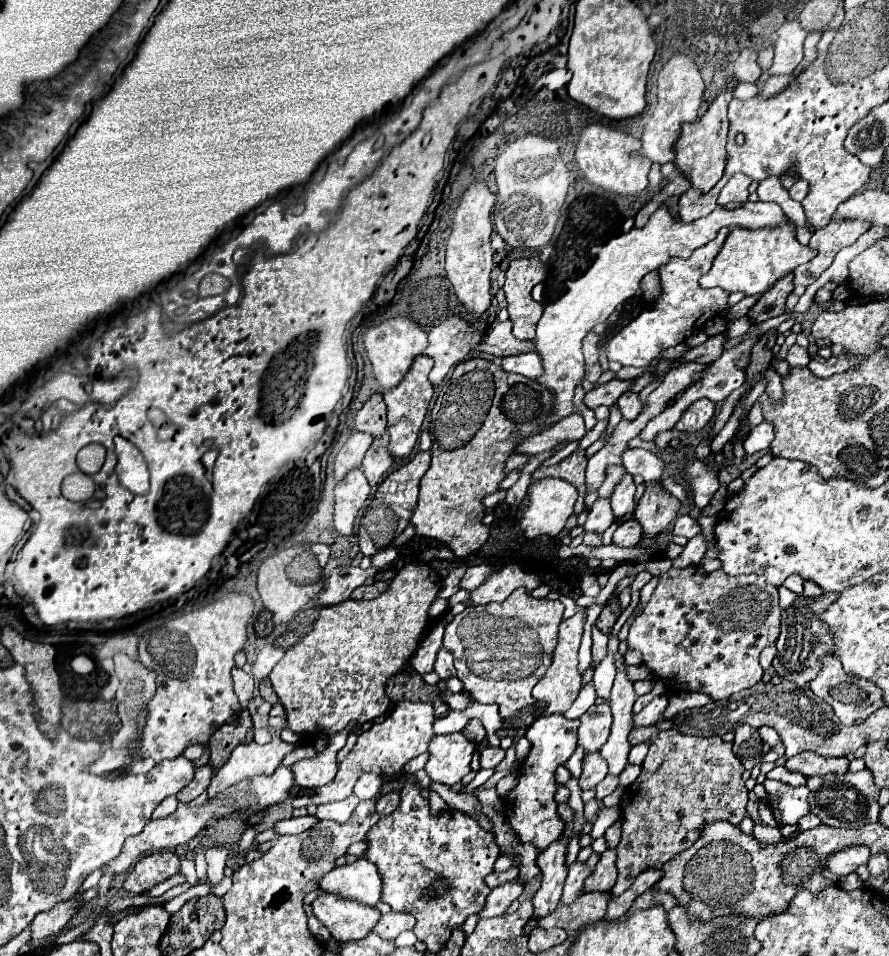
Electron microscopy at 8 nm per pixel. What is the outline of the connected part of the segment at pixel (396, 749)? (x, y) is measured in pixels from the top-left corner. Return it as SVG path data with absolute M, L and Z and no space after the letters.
M401 702L395 706L395 710L391 710L383 722L373 724L369 730L365 730L359 738L355 748L349 752L349 756L339 764L337 776L331 784L317 788L315 792L307 792L307 794L299 794L293 796L293 808L307 808L311 804L321 806L321 804L329 804L329 802L337 802L347 798L353 792L355 782L359 780L361 774L365 772L373 772L377 776L387 776L387 778L395 778L403 772L403 766L423 754L433 738L433 724L435 724L435 714L433 714L433 706L429 702Z

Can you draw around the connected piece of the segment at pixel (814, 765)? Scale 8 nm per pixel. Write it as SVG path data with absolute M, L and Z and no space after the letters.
M801 752L785 762L785 768L791 772L799 772L803 776L823 776L827 772L845 774L849 770L849 758L823 758L815 752Z

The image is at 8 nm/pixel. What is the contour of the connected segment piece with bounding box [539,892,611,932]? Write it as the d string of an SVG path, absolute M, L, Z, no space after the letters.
M585 892L569 906L559 904L555 912L545 916L545 920L539 920L539 926L545 930L559 926L567 932L577 932L587 924L601 922L609 900L611 900L611 892Z

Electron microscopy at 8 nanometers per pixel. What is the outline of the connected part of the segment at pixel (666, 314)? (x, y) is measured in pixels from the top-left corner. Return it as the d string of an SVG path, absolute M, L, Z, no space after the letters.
M721 228L711 242L693 250L693 254L687 260L671 258L665 266L659 268L659 276L661 276L661 284L663 284L663 296L659 298L659 308L643 310L635 320L631 320L625 328L621 328L607 342L609 362L621 362L623 366L647 368L665 348L685 342L693 332L701 330L703 324L711 316L725 310L729 294L725 294L721 288L703 290L699 286L699 278L701 278L701 274L705 274L711 268L711 262L717 256L717 252L721 250L721 244L725 242L727 234L729 234L729 228Z

